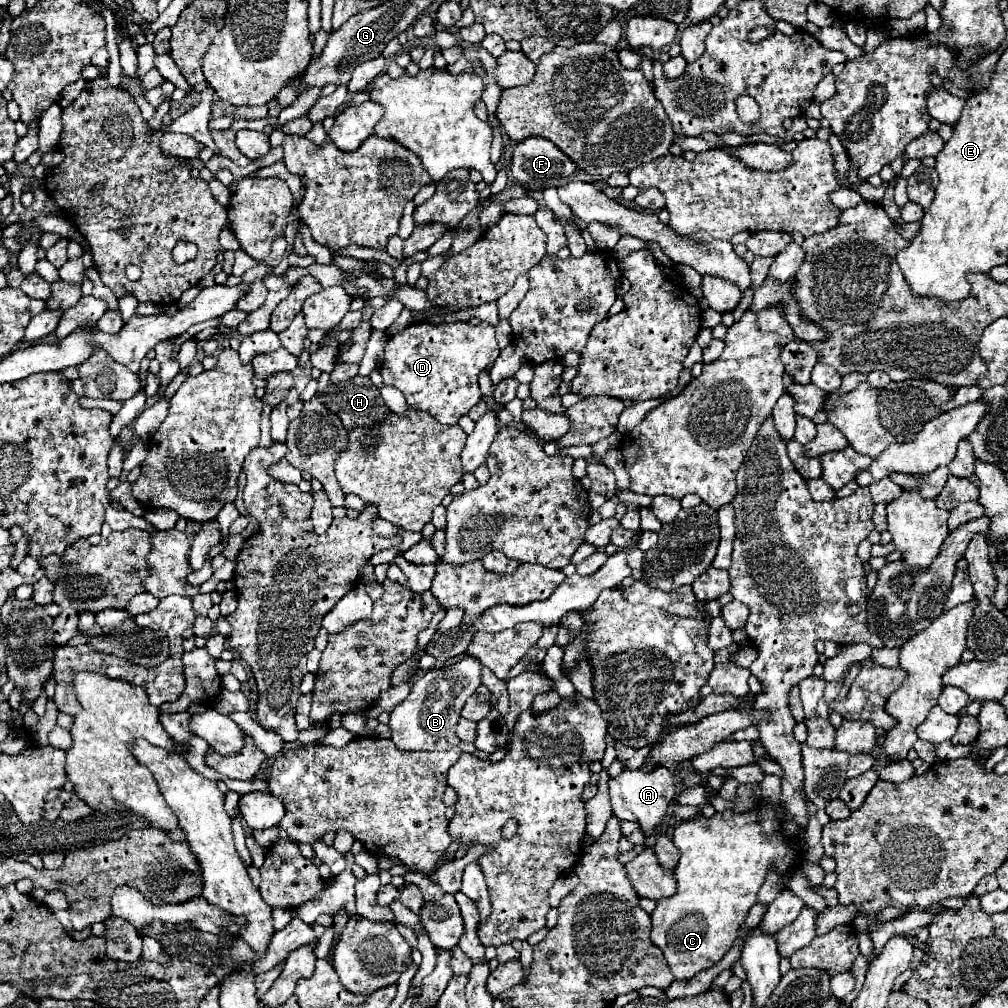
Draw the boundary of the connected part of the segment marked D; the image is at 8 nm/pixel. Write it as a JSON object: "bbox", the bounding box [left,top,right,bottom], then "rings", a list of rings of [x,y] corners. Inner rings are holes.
{"bbox":[380,321,500,425],"rings":[[[484,321],[480,325],[448,323],[448,325],[438,325],[438,327],[430,323],[412,323],[388,339],[380,373],[386,385],[392,385],[402,391],[410,407],[430,413],[442,425],[456,425],[458,419],[466,415],[470,407],[482,399],[482,393],[478,387],[478,375],[488,367],[490,361],[498,357],[498,353],[500,349],[494,339],[494,327],[490,327]]]}

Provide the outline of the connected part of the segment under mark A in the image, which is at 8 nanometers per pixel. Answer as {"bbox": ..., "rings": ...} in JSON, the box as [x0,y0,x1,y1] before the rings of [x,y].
{"bbox":[608,767,678,839],"rings":[[[640,767],[640,771],[622,771],[618,777],[608,781],[608,787],[612,813],[622,821],[636,821],[646,839],[652,837],[658,825],[662,825],[662,821],[670,815],[670,807],[678,795],[676,777],[668,773],[666,767],[656,767],[652,771],[644,771],[644,767]]]}

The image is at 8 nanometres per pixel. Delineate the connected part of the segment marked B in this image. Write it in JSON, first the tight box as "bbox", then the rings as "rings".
{"bbox":[388,655,482,751],"rings":[[[466,655],[456,665],[430,669],[422,677],[418,677],[414,681],[412,693],[400,705],[396,705],[390,715],[388,725],[396,747],[404,751],[448,751],[460,745],[460,739],[456,737],[456,725],[464,701],[470,695],[474,695],[476,689],[482,685],[480,673],[482,673],[482,663]]]}

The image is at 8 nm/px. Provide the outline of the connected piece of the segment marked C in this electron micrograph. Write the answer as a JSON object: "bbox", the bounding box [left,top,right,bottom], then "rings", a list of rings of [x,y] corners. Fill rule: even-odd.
{"bbox":[652,809,802,981],"rings":[[[758,809],[746,813],[724,811],[712,817],[698,815],[682,821],[672,835],[680,849],[680,861],[674,871],[678,881],[676,895],[660,899],[652,917],[652,943],[656,943],[680,981],[690,981],[704,969],[714,967],[732,947],[738,931],[748,917],[766,873],[774,867],[784,875],[802,863],[802,847],[790,845],[790,839],[776,827],[766,835],[758,823]]]}

